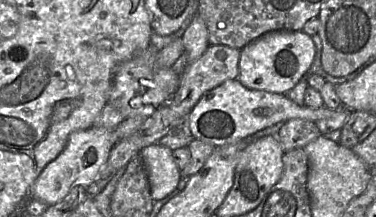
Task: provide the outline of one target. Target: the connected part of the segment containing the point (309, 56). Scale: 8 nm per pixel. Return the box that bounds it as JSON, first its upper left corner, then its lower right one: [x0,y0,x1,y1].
[238,31,315,94]

